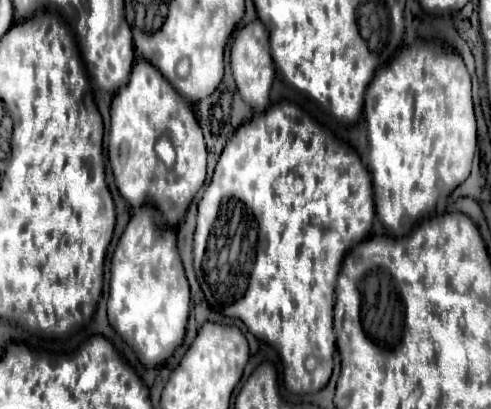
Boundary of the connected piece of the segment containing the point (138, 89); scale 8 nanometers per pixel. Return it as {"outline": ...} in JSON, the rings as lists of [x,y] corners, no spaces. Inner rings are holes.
{"outline":[[[148,60],[134,62],[130,80],[122,86],[112,100],[112,124],[108,140],[108,160],[116,178],[120,194],[132,208],[144,200],[152,200],[162,210],[170,226],[178,226],[184,218],[190,200],[206,180],[206,142],[202,128],[194,116],[192,104],[184,100],[170,82]],[[168,134],[176,148],[176,164],[172,170],[158,164],[154,142],[158,136]]]}

